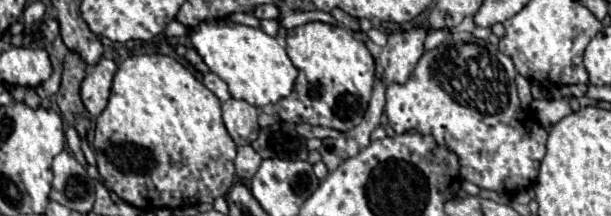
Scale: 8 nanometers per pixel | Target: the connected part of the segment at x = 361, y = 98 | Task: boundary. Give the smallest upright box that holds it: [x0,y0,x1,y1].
[274,22,376,132]

